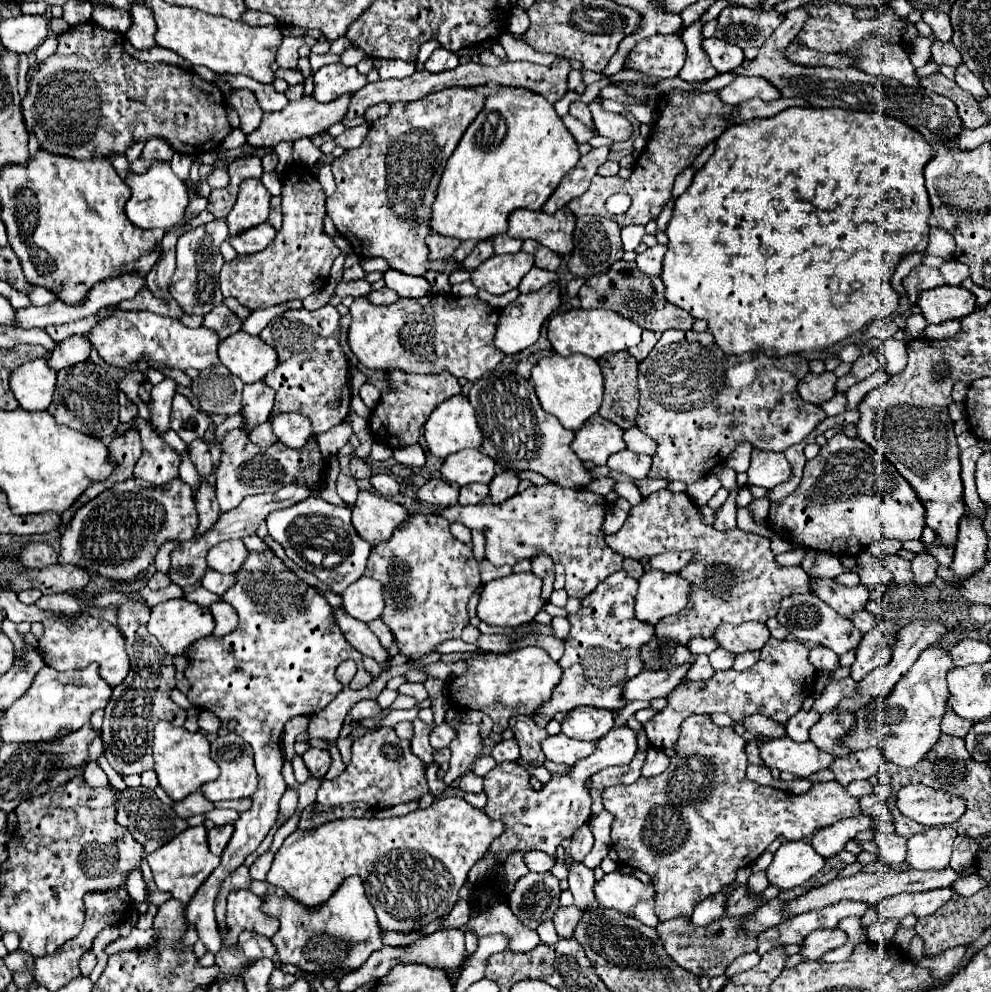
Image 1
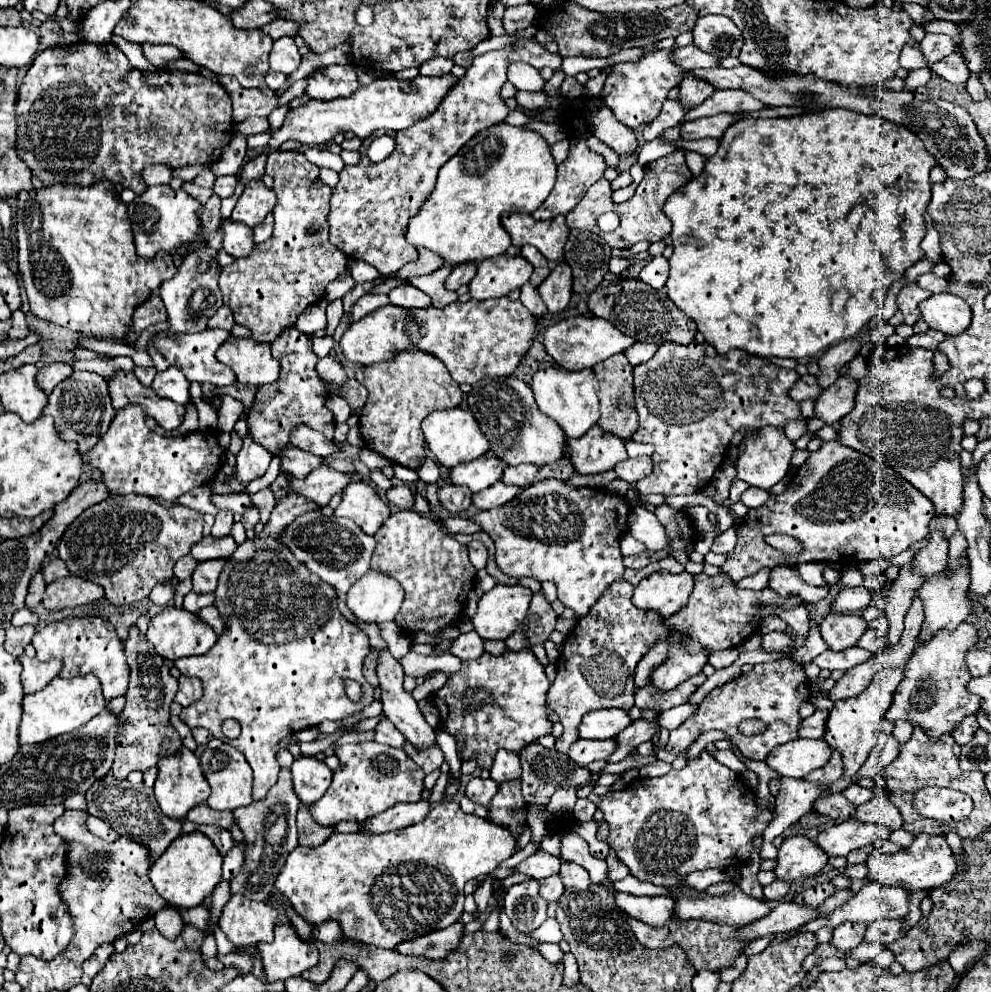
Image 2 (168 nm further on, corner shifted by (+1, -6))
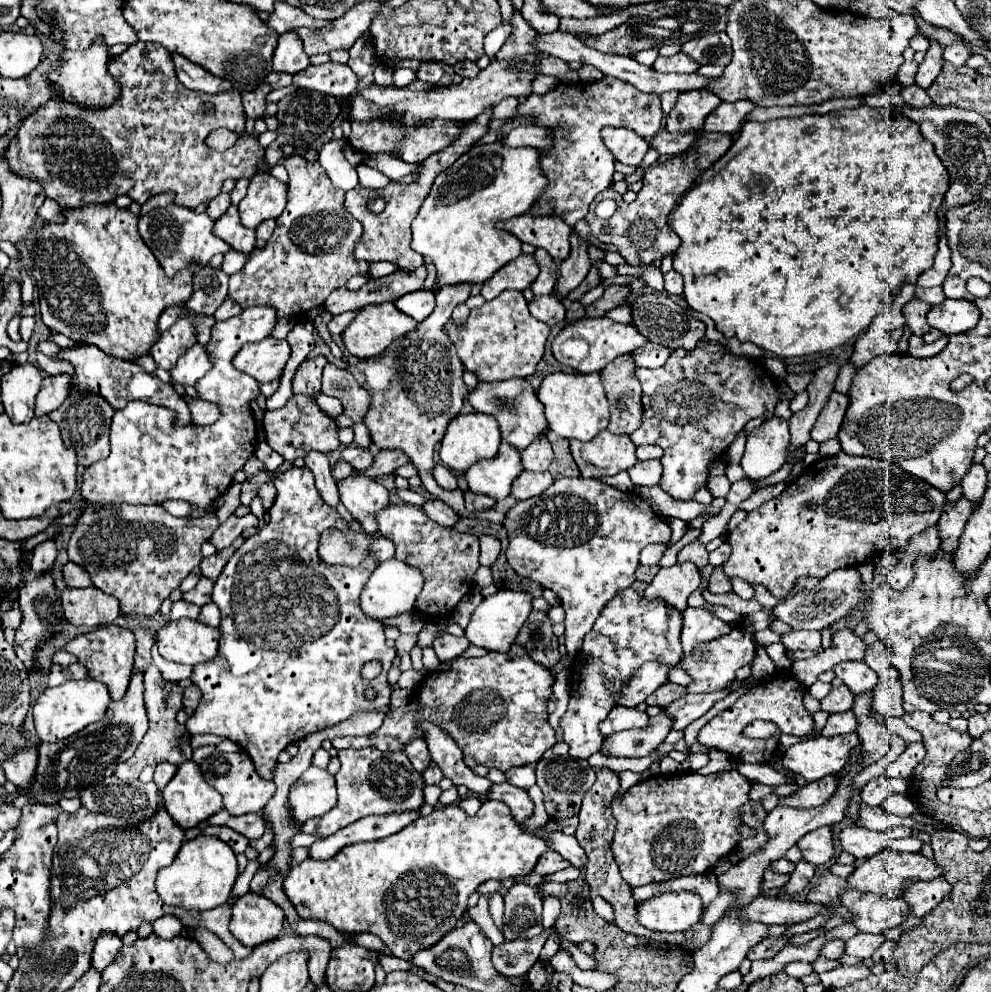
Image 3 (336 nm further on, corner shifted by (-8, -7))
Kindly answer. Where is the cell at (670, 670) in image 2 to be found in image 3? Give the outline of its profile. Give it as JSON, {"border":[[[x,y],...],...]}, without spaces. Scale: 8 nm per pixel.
{"border":[[[687,607],[683,611],[683,631],[681,631],[681,643],[683,643],[683,659],[695,651],[697,645],[711,643],[711,639],[719,639],[727,635],[729,625],[717,617],[713,617],[705,609],[693,609]]]}

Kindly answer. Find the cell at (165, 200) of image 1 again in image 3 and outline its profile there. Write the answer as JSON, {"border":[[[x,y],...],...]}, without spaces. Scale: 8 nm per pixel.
{"border":[[[169,205],[169,207],[157,207],[149,211],[147,215],[139,217],[139,235],[145,241],[145,245],[153,251],[161,267],[169,277],[173,277],[179,269],[197,269],[205,267],[213,255],[217,253],[227,253],[231,247],[213,235],[213,223],[207,213],[197,213],[191,207],[179,207],[179,205]]]}

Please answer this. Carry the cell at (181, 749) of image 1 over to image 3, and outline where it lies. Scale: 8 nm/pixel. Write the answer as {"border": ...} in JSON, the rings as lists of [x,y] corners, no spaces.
{"border":[[[187,761],[181,763],[177,767],[175,777],[167,783],[167,787],[161,791],[163,797],[163,807],[167,809],[167,813],[173,817],[173,821],[181,827],[181,829],[189,829],[189,827],[197,827],[203,821],[207,821],[213,813],[223,809],[223,801],[221,795],[215,791],[215,787],[207,785],[207,781],[203,779],[203,773],[199,771],[199,765],[195,761]]]}

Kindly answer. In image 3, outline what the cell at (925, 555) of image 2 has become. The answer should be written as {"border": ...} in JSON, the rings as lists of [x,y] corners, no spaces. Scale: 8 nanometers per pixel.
{"border":[[[959,499],[957,505],[945,505],[943,515],[939,517],[939,539],[943,553],[953,553],[959,547],[959,537],[971,515],[971,501]]]}

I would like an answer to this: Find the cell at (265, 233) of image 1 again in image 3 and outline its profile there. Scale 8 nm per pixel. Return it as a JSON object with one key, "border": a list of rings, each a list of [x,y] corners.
{"border":[[[231,205],[227,209],[227,213],[221,219],[215,221],[213,233],[217,237],[221,237],[223,241],[227,241],[229,247],[235,249],[235,251],[239,251],[239,253],[249,255],[255,249],[255,229],[243,227],[235,205]]]}

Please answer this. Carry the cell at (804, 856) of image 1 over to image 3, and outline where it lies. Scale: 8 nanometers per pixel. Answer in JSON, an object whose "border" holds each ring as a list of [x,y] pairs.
{"border":[[[819,827],[819,829],[803,835],[803,839],[799,839],[797,847],[807,863],[811,863],[815,867],[827,863],[835,853],[831,827]]]}

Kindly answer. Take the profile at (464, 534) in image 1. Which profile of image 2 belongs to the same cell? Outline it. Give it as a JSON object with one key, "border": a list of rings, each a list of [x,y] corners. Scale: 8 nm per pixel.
{"border":[[[472,540],[468,542],[468,552],[470,552],[470,562],[476,570],[482,570],[486,566],[486,560],[488,560],[488,550],[482,542],[478,540]]]}

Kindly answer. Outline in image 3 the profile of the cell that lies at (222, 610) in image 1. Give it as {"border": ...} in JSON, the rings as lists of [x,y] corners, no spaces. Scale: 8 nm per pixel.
{"border":[[[207,603],[201,609],[197,621],[205,623],[205,625],[211,625],[211,627],[219,627],[219,623],[221,623],[221,611],[219,611],[219,607],[215,607],[215,603]]]}

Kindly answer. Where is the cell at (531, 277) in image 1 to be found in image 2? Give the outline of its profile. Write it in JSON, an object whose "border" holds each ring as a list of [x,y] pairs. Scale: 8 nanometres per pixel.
{"border":[[[526,282],[522,286],[522,294],[520,294],[520,302],[538,318],[544,318],[546,316],[546,304],[542,302],[538,290],[534,286],[530,286],[530,282]]]}

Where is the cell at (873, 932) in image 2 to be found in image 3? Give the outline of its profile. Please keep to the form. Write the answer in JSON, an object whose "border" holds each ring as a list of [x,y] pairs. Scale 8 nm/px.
{"border":[[[857,933],[855,937],[851,937],[847,941],[845,953],[859,957],[859,959],[869,959],[883,943],[885,943],[885,935],[869,935],[869,933]]]}

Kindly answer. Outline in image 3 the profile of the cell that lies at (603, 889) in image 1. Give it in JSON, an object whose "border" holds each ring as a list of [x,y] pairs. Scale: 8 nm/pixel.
{"border":[[[665,893],[637,903],[637,919],[651,931],[685,931],[703,915],[701,897],[695,893]]]}

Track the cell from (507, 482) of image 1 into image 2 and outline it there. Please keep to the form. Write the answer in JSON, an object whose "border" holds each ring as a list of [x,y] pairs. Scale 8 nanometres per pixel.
{"border":[[[518,464],[518,466],[506,466],[504,468],[504,482],[516,484],[516,486],[530,486],[536,480],[536,472],[540,468],[536,464]]]}

